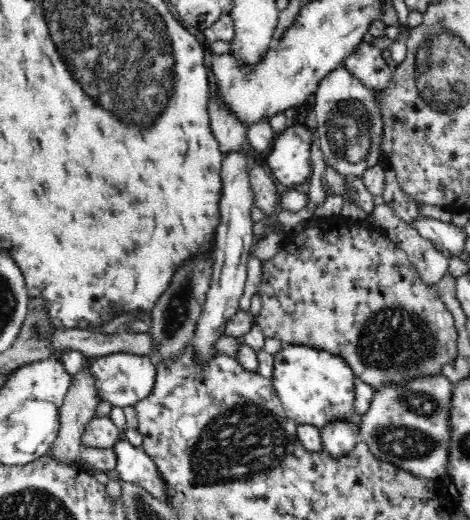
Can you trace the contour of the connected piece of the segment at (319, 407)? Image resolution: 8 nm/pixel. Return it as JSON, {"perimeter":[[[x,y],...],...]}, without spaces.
{"perimeter":[[[283,345],[273,355],[273,385],[287,417],[299,423],[325,427],[333,417],[345,417],[359,427],[361,415],[353,411],[353,381],[355,373],[345,359],[303,345]]]}

